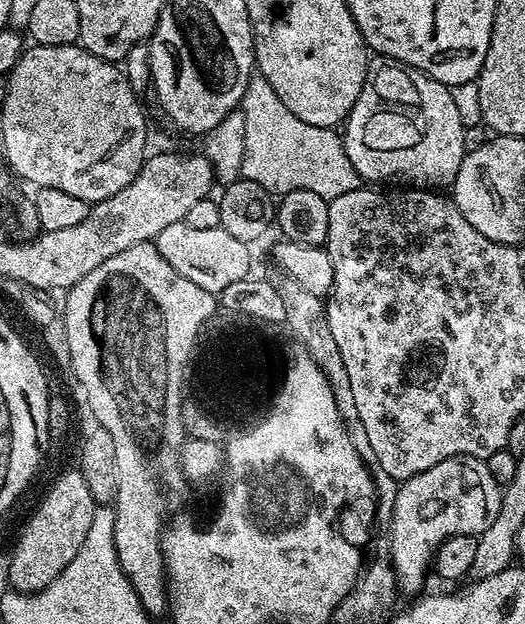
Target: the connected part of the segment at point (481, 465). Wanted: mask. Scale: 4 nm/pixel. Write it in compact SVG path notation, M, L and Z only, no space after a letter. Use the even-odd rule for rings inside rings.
M454 455L445 461L437 461L431 469L417 473L413 477L399 483L397 501L393 501L393 513L389 530L391 530L391 568L395 570L395 585L400 592L409 597L415 597L424 590L423 582L427 579L427 571L432 570L435 550L449 537L454 535L479 536L485 529L489 529L493 513L501 509L503 500L503 487L489 473L484 460L472 455Z

